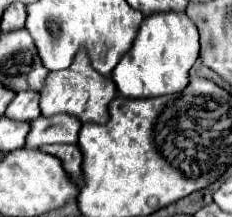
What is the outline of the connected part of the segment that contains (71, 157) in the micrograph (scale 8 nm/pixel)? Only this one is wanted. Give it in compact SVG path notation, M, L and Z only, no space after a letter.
M41 145L39 149L59 157L71 179L79 179L83 175L83 169L81 169L83 155L79 153L79 145Z

